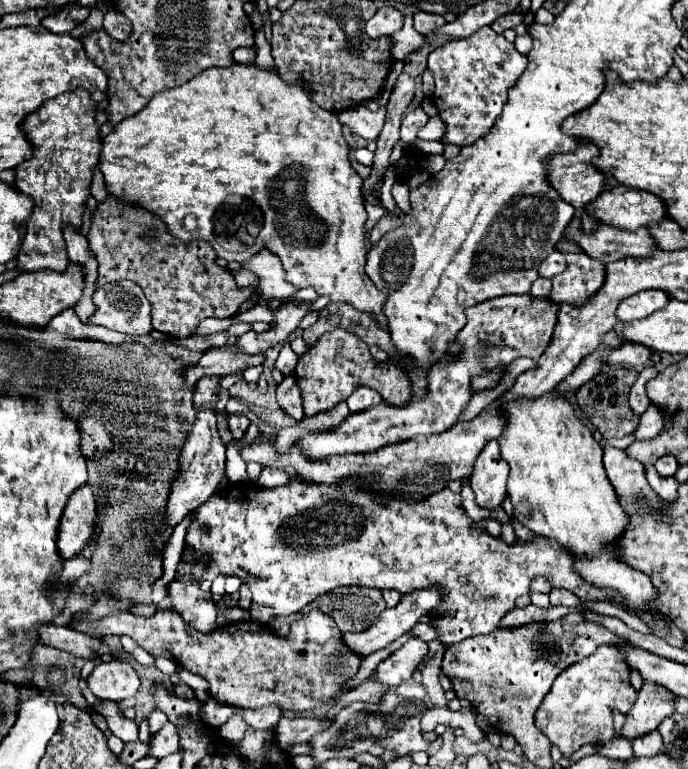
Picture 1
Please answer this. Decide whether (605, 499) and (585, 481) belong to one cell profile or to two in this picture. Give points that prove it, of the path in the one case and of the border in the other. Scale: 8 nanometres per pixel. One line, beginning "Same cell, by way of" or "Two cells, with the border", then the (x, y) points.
Same cell, by way of (596, 493)

